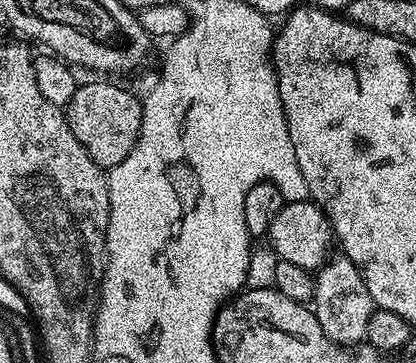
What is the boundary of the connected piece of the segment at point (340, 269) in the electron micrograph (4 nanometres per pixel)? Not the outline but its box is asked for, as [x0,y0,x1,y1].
[310,252,374,345]

